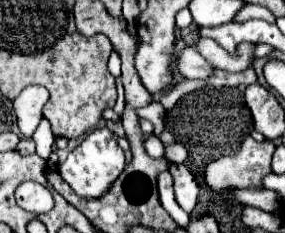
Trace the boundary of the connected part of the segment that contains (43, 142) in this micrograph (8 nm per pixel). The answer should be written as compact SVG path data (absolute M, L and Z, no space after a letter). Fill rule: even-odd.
M43 118L43 120L39 122L39 126L37 126L35 134L33 134L33 140L35 140L35 144L37 144L37 154L47 160L49 154L51 154L51 146L53 146L53 142L55 142L55 136L53 136L53 132L51 132L51 124L49 124L47 118Z

